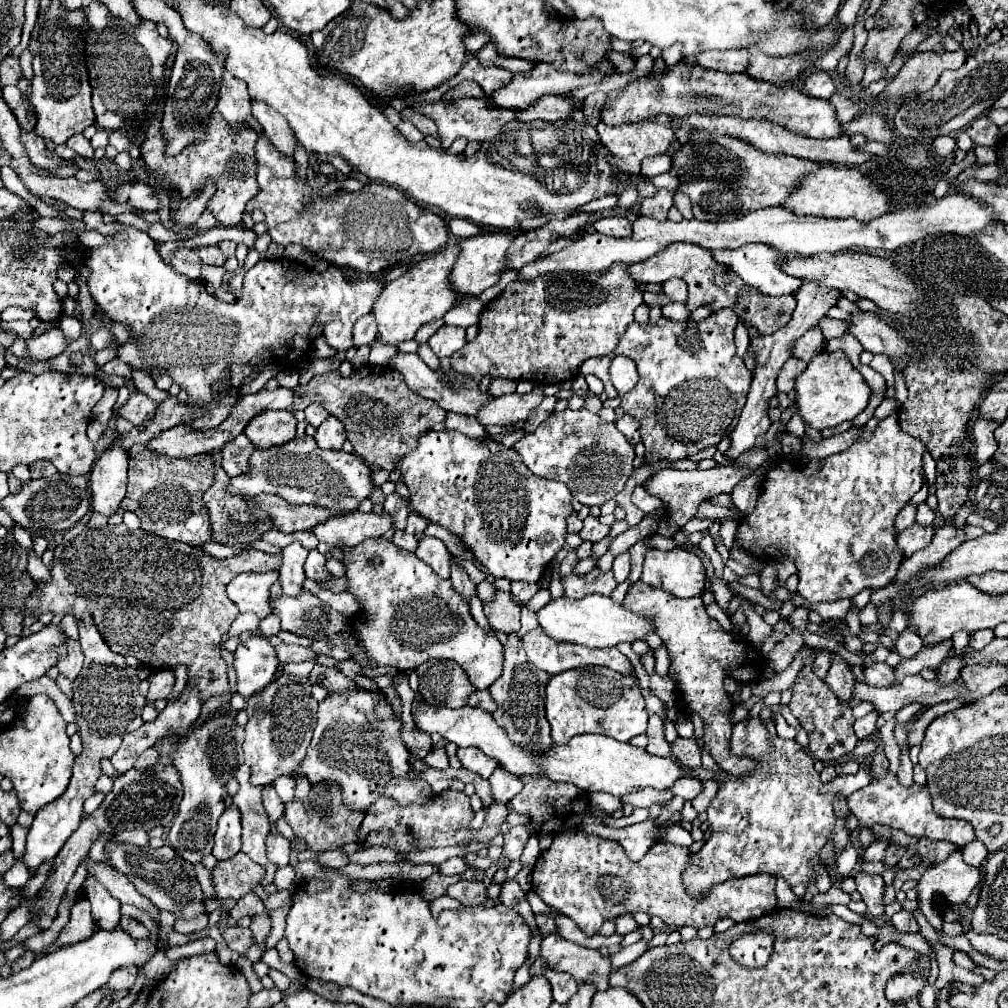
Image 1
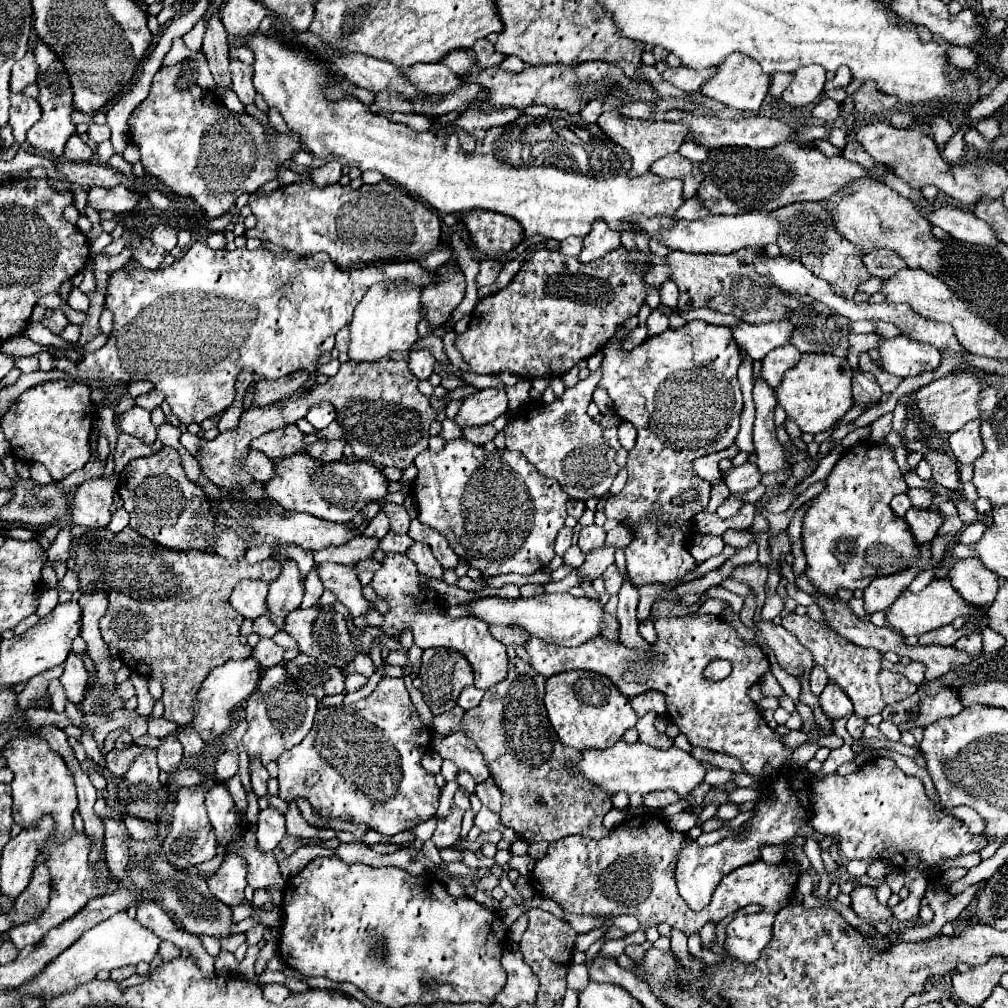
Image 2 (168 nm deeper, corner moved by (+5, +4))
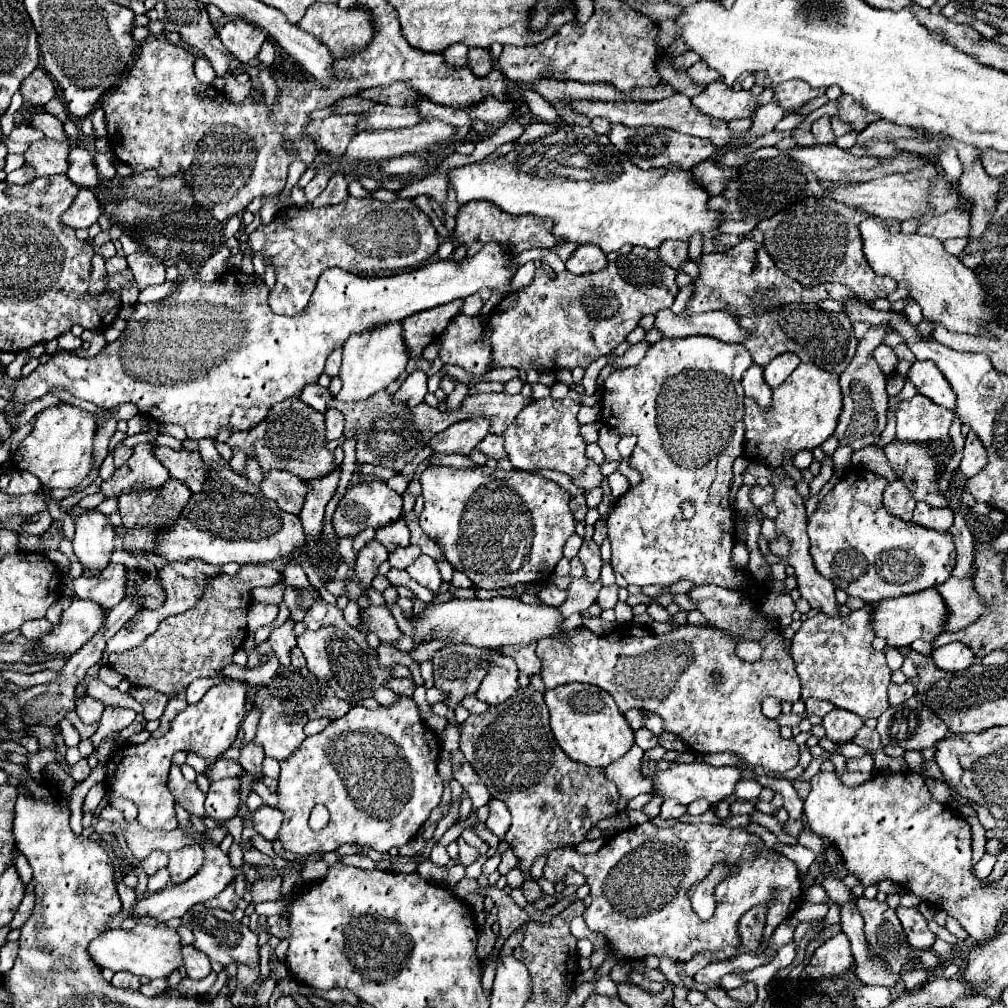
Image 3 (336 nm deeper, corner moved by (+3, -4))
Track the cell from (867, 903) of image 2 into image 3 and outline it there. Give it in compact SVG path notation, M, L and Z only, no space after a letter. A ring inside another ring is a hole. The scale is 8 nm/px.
M859 897L857 907L865 919L865 937L871 951L883 957L893 973L901 973L901 967L915 961L917 955L909 947L895 911L887 903L867 897Z

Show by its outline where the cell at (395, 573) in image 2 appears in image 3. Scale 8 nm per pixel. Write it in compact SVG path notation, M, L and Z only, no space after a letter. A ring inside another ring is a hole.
M493 653L489 659L487 675L477 691L477 699L489 705L503 703L517 691L519 687L517 675L519 675L519 669L515 667L515 661L511 657Z

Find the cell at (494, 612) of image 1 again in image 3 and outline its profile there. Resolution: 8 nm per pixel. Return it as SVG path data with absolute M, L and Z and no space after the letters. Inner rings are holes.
M501 647L501 653L513 657L519 671L527 675L537 675L541 671L541 663L539 657L535 655L535 647Z

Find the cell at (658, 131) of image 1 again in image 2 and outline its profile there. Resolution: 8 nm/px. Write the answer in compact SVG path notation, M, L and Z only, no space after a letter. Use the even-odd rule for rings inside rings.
M605 111L599 119L597 125L617 143L621 145L631 157L633 157L633 177L643 175L649 171L653 161L679 151L681 143L689 135L689 125L687 123L669 123L669 121L641 121L641 119L627 119L619 115L617 111Z

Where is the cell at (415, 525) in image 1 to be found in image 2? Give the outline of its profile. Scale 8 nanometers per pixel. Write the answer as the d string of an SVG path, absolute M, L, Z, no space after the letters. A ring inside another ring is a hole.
M383 503L381 511L385 511L385 515L389 517L391 523L391 531L395 533L407 533L409 531L409 515L405 511L403 505L395 505L395 503Z

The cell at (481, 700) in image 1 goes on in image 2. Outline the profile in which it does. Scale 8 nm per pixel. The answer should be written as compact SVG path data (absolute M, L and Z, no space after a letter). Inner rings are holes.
M465 687L463 689L463 693L459 695L459 707L461 709L471 709L471 707L477 707L479 705L479 701L483 699L483 695L485 695L485 691L481 691L481 689L477 689L477 687Z

